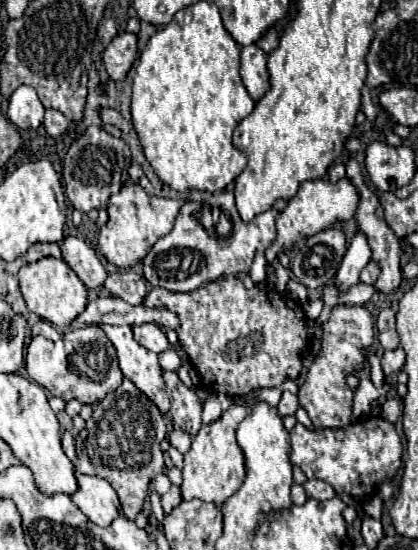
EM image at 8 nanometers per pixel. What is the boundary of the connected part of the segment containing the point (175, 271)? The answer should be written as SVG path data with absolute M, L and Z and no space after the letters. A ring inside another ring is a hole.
M224 189L220 193L214 193L210 195L204 203L196 203L196 201L186 201L184 207L180 209L178 217L176 217L176 223L174 223L174 229L164 235L162 239L156 241L156 245L150 249L150 253L144 257L142 261L142 271L144 271L144 277L146 281L152 285L152 287L164 287L168 291L174 291L174 293L190 293L190 291L196 291L208 283L212 283L214 279L222 277L222 275L240 275L240 273L248 273L250 271L250 263L254 259L254 253L256 251L264 251L274 239L276 239L276 225L274 225L274 219L276 219L276 211L266 211L264 215L256 215L248 225L240 219L238 211L236 211L236 205L234 205L234 191L232 189ZM204 203L210 207L210 209L218 209L222 211L224 215L230 215L232 219L232 235L228 237L216 237L212 233L208 233L202 225L202 221L198 219L198 211L202 211Z

